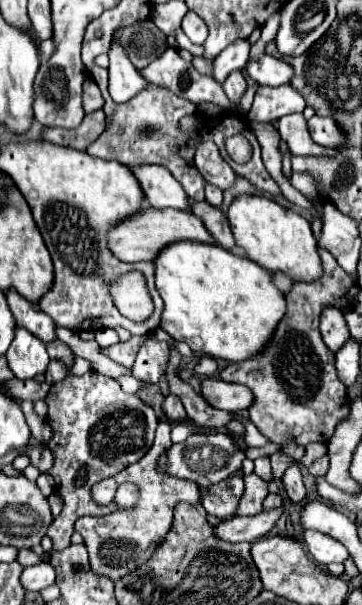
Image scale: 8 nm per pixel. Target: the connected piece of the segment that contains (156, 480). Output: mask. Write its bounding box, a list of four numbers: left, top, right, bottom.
[76,421,200,581]

